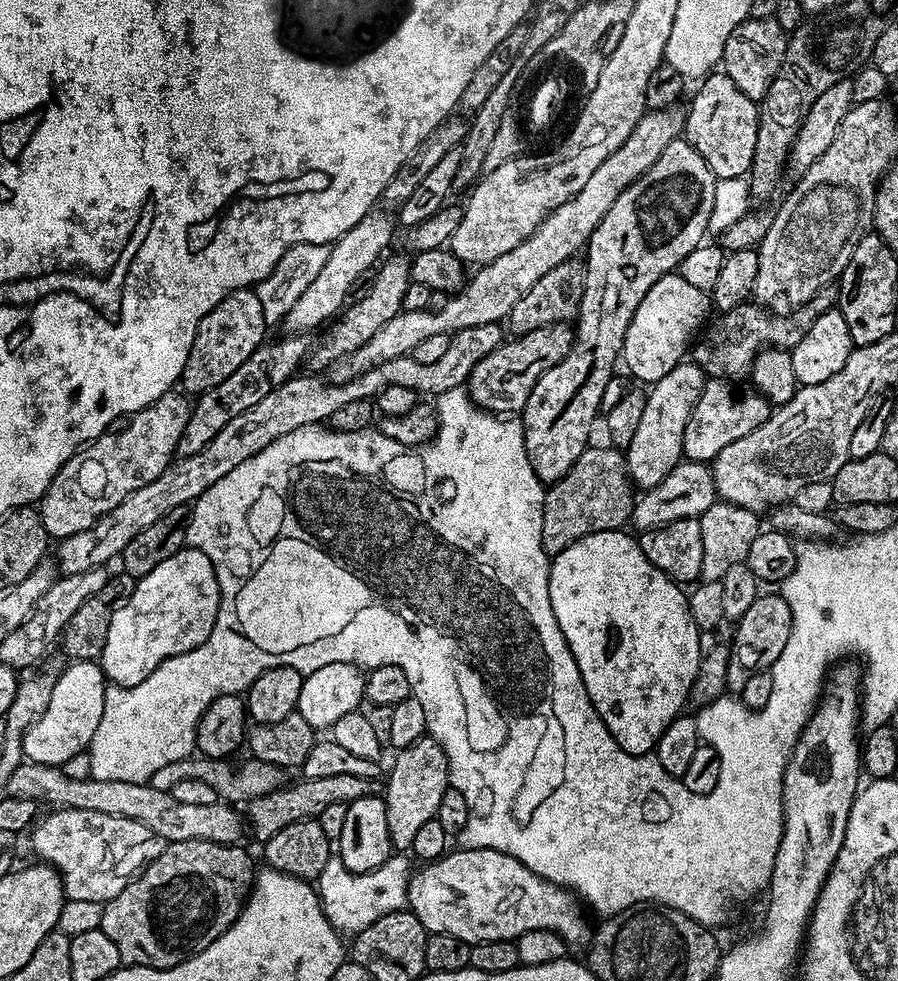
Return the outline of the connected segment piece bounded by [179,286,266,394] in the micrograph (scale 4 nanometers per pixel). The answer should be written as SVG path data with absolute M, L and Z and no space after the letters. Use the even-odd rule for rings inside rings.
M245 286L236 292L229 292L222 302L213 304L210 311L204 313L202 322L194 334L186 366L182 370L179 383L184 384L183 391L188 394L199 394L218 386L218 382L230 378L254 350L265 343L266 325L262 318L262 302L258 302L255 291Z

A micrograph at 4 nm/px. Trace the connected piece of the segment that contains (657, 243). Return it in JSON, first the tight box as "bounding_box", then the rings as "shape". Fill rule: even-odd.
{"bounding_box":[522,139,716,486],"shape":[[[676,139],[666,146],[666,150],[662,151],[658,160],[641,177],[617,194],[617,200],[610,206],[606,218],[602,218],[602,222],[598,222],[594,234],[588,239],[586,245],[588,257],[583,257],[582,260],[584,266],[584,289],[582,290],[579,309],[574,317],[574,343],[572,349],[568,351],[566,358],[562,358],[562,362],[558,362],[558,366],[550,366],[550,370],[543,372],[538,378],[538,382],[534,382],[534,390],[530,390],[530,398],[526,398],[526,406],[522,413],[526,454],[530,458],[530,466],[534,470],[536,477],[540,479],[541,484],[551,486],[557,480],[563,478],[570,470],[570,466],[574,466],[574,462],[578,462],[578,458],[583,454],[584,449],[589,447],[591,440],[588,439],[592,436],[592,423],[595,422],[596,418],[598,419],[602,394],[605,393],[606,384],[610,382],[617,371],[616,362],[618,366],[621,352],[624,351],[627,327],[630,326],[631,319],[634,318],[635,311],[638,310],[642,298],[646,297],[646,292],[664,275],[675,273],[680,267],[682,258],[686,258],[692,250],[705,243],[706,237],[710,232],[708,223],[710,222],[710,210],[714,207],[714,186],[716,181],[716,175],[710,170],[710,166],[706,166],[706,158],[702,158],[702,154],[698,154],[698,150],[694,150],[694,146],[690,146],[687,139]]]}

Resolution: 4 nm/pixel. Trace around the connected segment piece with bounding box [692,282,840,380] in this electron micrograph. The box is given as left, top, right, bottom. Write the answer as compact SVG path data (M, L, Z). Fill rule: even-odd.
M837 283L827 284L818 290L812 299L789 313L787 316L769 314L768 310L756 302L744 301L726 312L720 312L715 322L706 328L706 342L699 341L692 350L692 358L705 372L715 379L738 380L751 371L753 360L762 348L775 347L790 350L805 337L814 322L839 305L840 287ZM694 354L694 356L693 356Z

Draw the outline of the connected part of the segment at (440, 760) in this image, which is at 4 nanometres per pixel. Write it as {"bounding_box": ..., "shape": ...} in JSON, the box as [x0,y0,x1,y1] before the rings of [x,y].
{"bounding_box":[382,735,450,850],"shape":[[[424,735],[418,742],[410,746],[399,749],[395,753],[396,761],[392,764],[392,773],[388,776],[388,784],[383,789],[382,795],[386,804],[386,822],[390,822],[390,842],[393,849],[408,850],[411,849],[416,831],[425,824],[436,819],[438,802],[442,802],[442,794],[450,786],[448,779],[448,759],[444,753],[444,746],[436,741],[432,736]]]}

